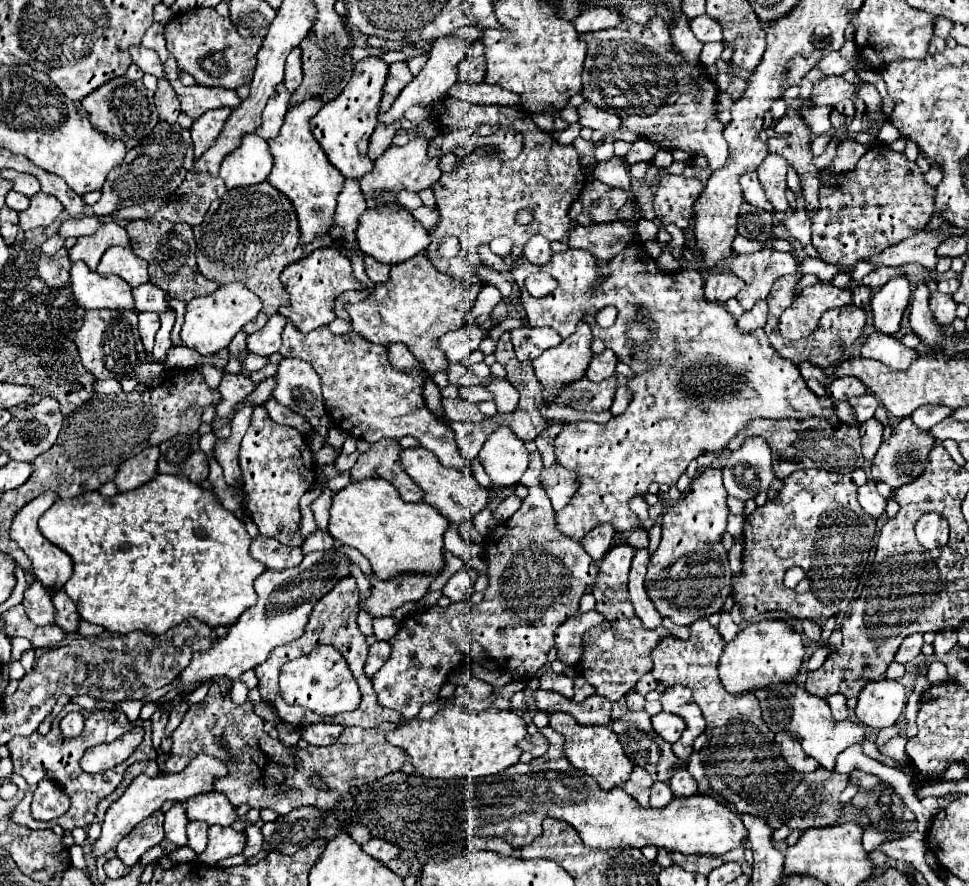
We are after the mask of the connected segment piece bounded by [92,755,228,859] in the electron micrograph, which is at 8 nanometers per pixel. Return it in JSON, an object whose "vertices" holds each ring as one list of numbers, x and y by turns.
{"vertices":[[198,755,182,773,176,773,176,775,158,775,158,777,146,777,146,775,136,777,128,785,128,789,124,791,124,795,108,807,106,817,102,821,102,833,92,843,92,859,100,859,106,853,114,851,118,847,118,843,122,841,124,835,128,835,148,815,152,815,154,811,162,809,162,805,166,801,184,803,186,799,190,799,190,797,194,797,198,793,208,793,208,791,212,791,212,779,214,777,222,777,226,773,228,773,228,769,226,769,226,765,222,765,222,761,218,761,214,757,208,757,208,755]]}

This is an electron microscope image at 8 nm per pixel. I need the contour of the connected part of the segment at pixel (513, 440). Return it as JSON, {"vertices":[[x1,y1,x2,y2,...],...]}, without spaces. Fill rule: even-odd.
{"vertices":[[508,427,496,429,478,455,484,471,496,487,512,487,520,483,528,467,528,449]]}

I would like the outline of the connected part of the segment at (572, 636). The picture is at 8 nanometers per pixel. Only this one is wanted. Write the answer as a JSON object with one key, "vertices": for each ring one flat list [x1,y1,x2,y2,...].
{"vertices":[[588,611,588,613,578,613,564,621,556,629,556,649,558,649,558,659,576,665,582,657,582,635,590,627,598,627,604,623,604,615,598,611]]}

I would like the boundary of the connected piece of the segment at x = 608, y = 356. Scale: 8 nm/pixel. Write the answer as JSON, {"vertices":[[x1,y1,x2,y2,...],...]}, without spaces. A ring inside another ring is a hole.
{"vertices":[[606,349,600,355,594,355,588,369,586,369,586,377,594,383,600,383,604,379,608,379,610,375,614,375,614,367,618,363,618,357,614,355,614,351]]}

